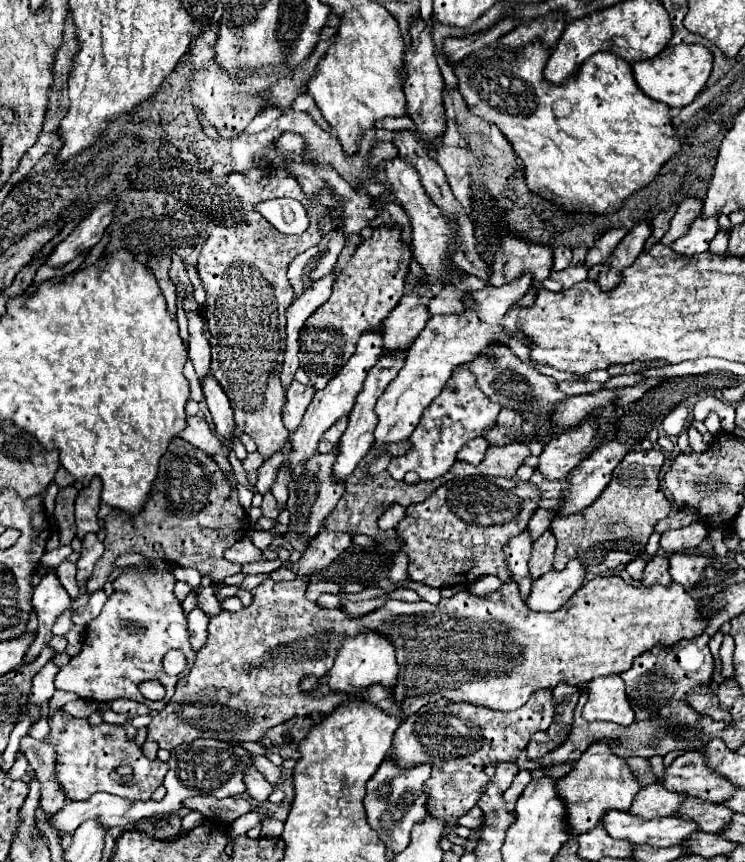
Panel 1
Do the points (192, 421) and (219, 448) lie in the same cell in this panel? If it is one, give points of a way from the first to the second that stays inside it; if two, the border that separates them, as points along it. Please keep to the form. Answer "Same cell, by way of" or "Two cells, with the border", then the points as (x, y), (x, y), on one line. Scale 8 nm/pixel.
Same cell, by way of (205, 439)

